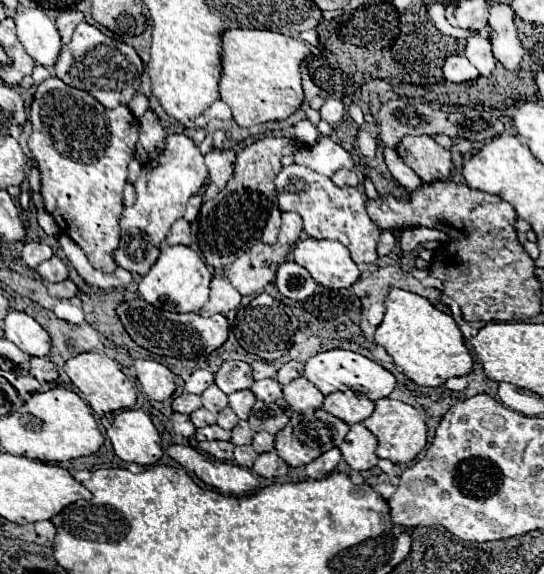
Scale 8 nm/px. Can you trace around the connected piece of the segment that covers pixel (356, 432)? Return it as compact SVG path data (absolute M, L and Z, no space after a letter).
M352 424L344 442L340 444L340 452L352 470L368 470L376 466L378 440L376 436L364 428L362 424Z

